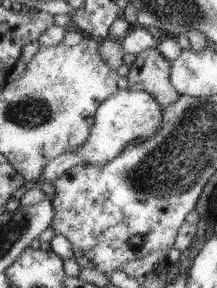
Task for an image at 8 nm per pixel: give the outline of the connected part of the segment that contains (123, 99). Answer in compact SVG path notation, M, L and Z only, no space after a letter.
M131 88L118 89L107 100L99 104L95 116L93 116L93 126L91 126L89 138L79 148L73 148L73 152L65 152L65 154L50 160L36 182L38 180L53 182L74 166L103 165L119 156L119 152L123 152L129 144L141 144L143 140L149 140L149 136L153 136L157 132L157 128L161 126L163 109L164 107L148 92L134 91Z

